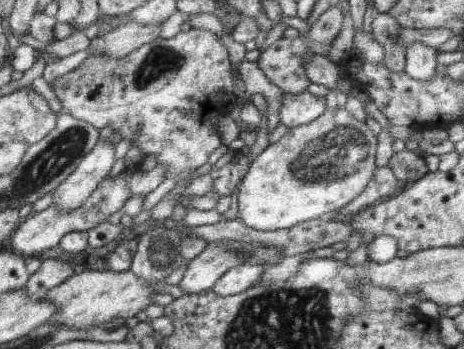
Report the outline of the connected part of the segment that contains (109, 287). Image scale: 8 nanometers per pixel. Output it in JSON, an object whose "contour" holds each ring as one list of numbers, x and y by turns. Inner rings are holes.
{"contour":[[90,266,81,274,73,274,62,284,46,291,46,295,40,300,56,306,56,313,50,324,84,330,118,318,142,317,146,307,153,304,155,292,150,289,152,283,134,276,132,271,116,272,104,267]]}

